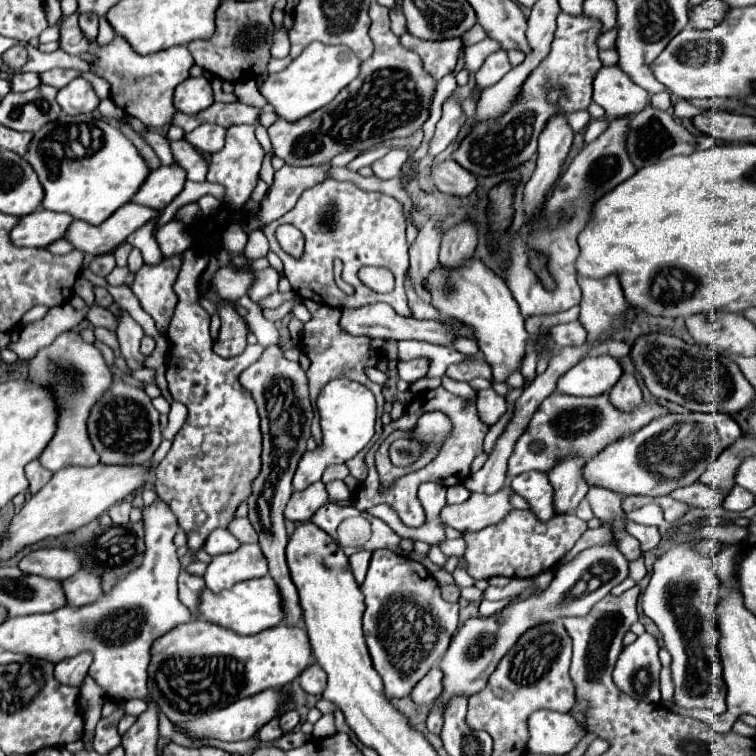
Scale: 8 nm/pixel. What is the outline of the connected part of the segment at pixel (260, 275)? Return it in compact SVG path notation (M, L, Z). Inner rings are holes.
M248 267L248 271L254 275L254 281L248 289L248 297L254 303L260 303L264 297L268 297L270 293L274 293L278 289L278 273L272 267L260 269L260 271Z

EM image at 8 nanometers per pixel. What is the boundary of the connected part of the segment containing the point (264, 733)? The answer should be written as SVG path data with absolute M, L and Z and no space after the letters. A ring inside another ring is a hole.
M272 719L270 723L266 723L262 729L260 729L260 739L262 741L276 741L276 739L280 739L282 737L282 729L280 729L280 725L278 725L278 719Z

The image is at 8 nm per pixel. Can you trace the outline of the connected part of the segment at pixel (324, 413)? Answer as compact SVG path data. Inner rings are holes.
M336 379L330 381L318 395L316 401L318 413L320 413L320 427L322 427L322 443L306 451L304 457L298 463L296 475L294 475L294 489L304 489L316 481L320 481L322 473L328 465L340 465L352 459L358 451L366 447L366 443L372 439L375 433L376 401L370 389L356 381L348 379Z

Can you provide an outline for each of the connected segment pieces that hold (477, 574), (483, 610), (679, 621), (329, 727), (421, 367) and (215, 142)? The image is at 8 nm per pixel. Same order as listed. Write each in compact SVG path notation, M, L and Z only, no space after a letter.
M512 509L500 523L464 535L464 559L468 561L468 573L474 579L488 579L494 575L536 577L552 569L574 547L586 529L586 521L576 515L554 515L548 523L538 523L530 511Z
M512 597L506 600L496 601L496 603L494 603L494 601L486 601L486 599L484 599L484 601L480 603L480 609L478 609L478 613L480 613L480 615L492 615L494 611L500 611L500 609L503 609L514 599L515 598Z
M694 543L676 545L656 559L654 575L642 595L642 609L660 629L664 647L672 655L674 703L688 709L710 709L722 715L726 711L726 687L716 651L718 631L712 627L712 615L716 615L720 597L720 581L714 563L706 555L694 553L692 545Z
M333 713L323 714L314 724L312 735L315 739L322 739L336 733L335 717Z
M426 357L402 361L402 363L398 363L398 377L404 379L406 383L414 383L428 373L428 367L430 367L430 359L426 359Z
M204 123L196 127L192 133L186 133L186 141L190 141L202 153L216 153L226 143L226 129L220 125Z

